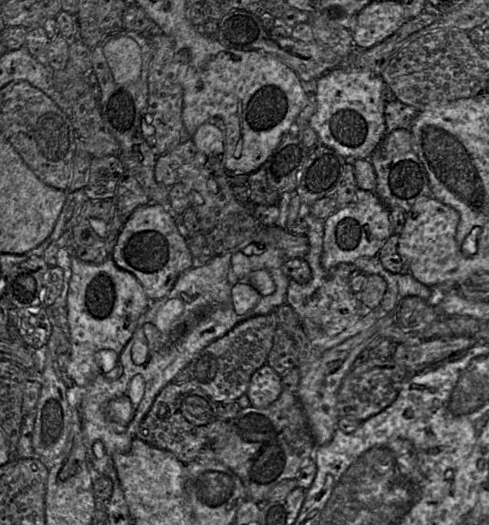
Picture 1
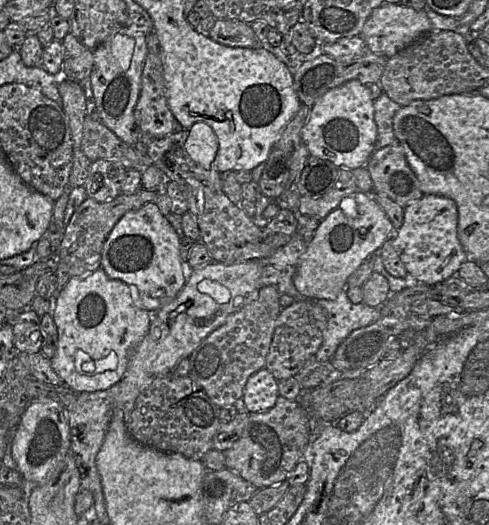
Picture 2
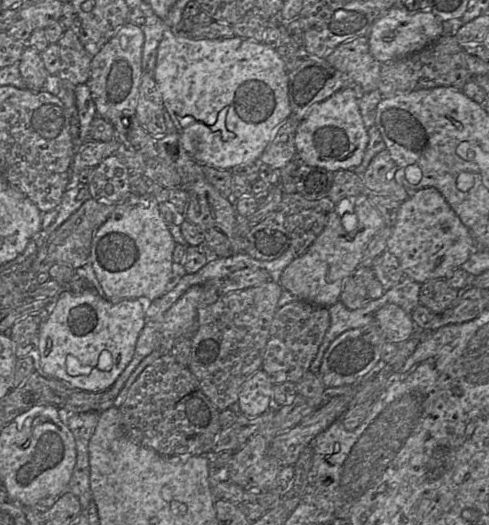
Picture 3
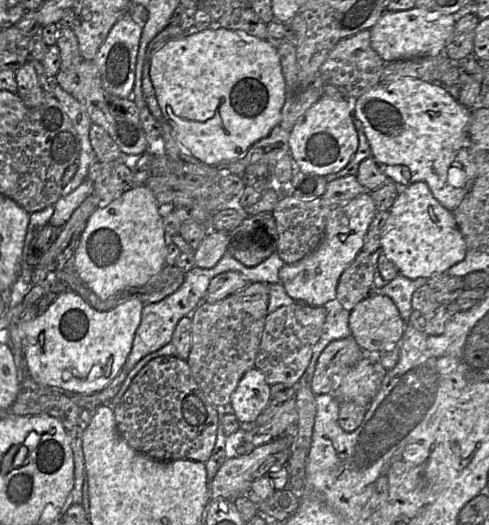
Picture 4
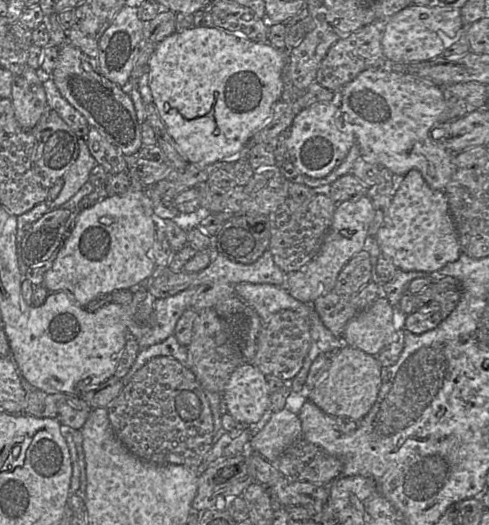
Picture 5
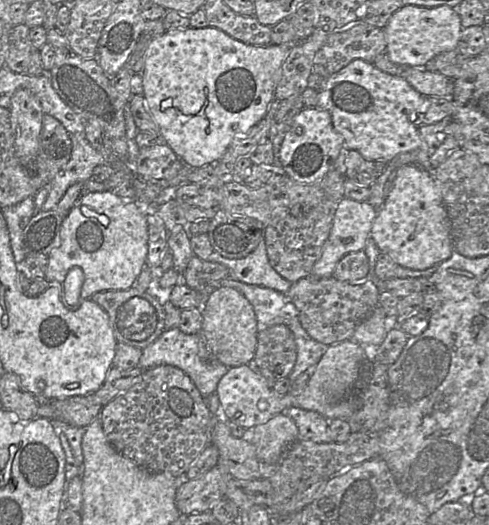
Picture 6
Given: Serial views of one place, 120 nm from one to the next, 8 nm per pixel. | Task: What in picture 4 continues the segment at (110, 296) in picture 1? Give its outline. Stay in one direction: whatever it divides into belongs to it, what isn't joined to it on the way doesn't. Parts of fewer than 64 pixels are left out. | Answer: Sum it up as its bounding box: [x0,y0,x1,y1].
[19,292,143,392]

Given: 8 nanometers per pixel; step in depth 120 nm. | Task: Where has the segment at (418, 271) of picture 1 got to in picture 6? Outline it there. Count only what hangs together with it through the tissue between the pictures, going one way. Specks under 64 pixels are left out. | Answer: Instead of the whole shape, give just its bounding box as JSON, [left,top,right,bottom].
[371,165,454,270]

